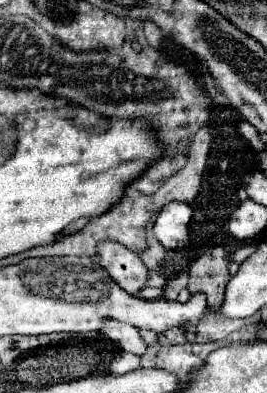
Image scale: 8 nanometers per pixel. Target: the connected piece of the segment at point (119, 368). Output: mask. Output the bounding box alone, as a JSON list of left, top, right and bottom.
[109,351,139,375]

